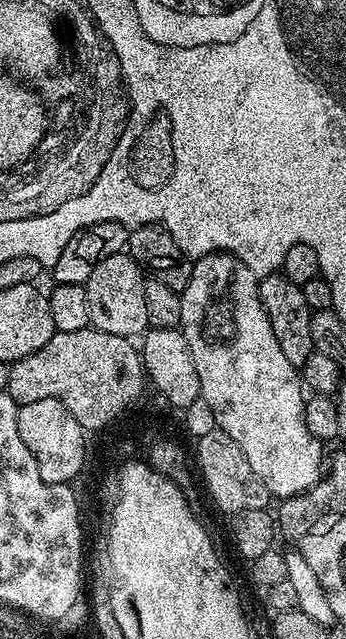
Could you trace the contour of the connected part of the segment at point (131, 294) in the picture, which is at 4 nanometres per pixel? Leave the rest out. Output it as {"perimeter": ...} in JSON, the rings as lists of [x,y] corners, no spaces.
{"perimeter":[[[128,252],[112,254],[97,262],[91,276],[83,283],[92,329],[130,340],[144,335],[145,331],[150,329],[147,299],[144,295],[146,279],[140,264]]]}

